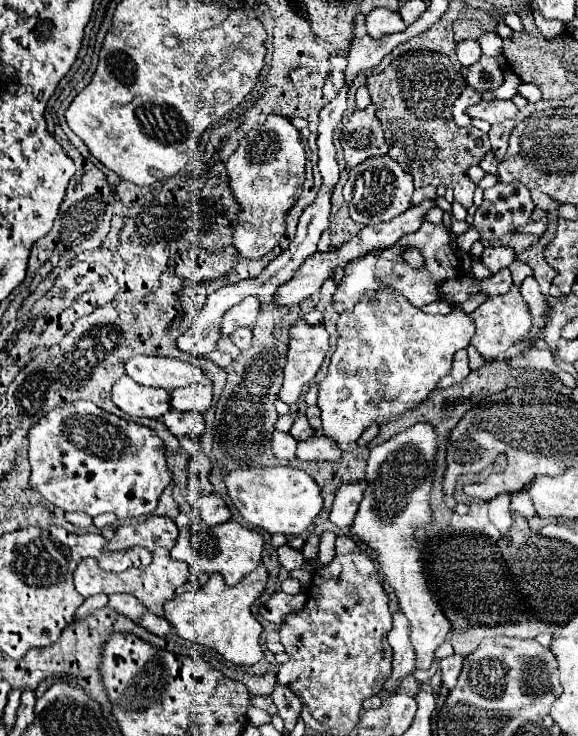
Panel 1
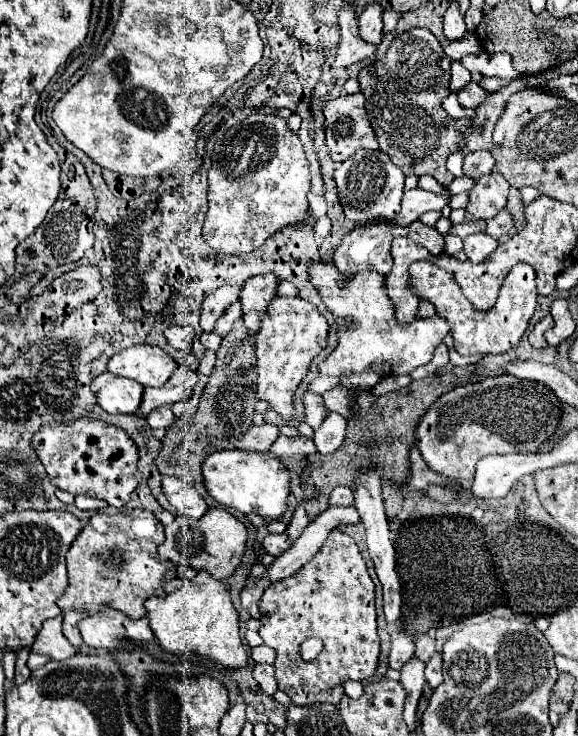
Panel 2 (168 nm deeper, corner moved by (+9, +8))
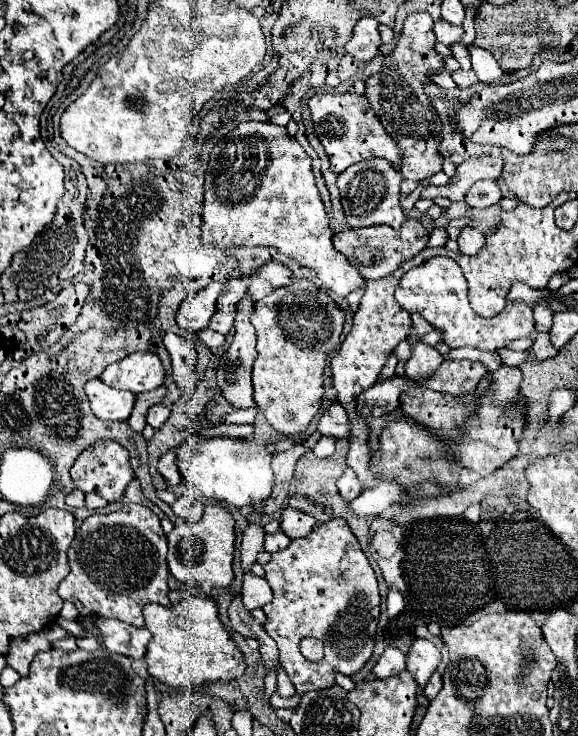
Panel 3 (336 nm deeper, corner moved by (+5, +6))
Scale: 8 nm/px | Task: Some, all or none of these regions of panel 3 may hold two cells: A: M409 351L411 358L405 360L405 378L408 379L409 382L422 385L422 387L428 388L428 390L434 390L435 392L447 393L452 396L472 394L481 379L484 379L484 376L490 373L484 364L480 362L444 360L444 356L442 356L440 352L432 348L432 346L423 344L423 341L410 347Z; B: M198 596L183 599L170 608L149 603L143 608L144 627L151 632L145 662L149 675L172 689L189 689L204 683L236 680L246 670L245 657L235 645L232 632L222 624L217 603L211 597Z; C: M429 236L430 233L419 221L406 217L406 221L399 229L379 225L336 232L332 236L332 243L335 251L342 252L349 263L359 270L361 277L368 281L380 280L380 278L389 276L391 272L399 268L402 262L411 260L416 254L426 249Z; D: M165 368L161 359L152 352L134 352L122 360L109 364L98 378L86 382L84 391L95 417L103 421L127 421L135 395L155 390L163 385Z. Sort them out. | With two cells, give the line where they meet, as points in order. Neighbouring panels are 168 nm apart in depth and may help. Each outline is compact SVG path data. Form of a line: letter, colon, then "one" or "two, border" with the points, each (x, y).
A: two, border (444, 361), (430, 377), (417, 383)
B: one
C: one
D: two, border (98, 379), (111, 387), (127, 389), (134, 395)

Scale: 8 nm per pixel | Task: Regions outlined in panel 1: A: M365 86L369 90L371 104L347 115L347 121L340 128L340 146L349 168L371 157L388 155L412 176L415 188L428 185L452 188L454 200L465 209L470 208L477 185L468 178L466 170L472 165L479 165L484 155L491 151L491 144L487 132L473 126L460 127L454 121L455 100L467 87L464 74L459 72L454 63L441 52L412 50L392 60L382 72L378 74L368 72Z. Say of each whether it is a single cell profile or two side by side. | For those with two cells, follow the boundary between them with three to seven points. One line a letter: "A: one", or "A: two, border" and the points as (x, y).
A: two, border (371, 104), (375, 108), (375, 116), (381, 125), (383, 137), (388, 146), (387, 154)

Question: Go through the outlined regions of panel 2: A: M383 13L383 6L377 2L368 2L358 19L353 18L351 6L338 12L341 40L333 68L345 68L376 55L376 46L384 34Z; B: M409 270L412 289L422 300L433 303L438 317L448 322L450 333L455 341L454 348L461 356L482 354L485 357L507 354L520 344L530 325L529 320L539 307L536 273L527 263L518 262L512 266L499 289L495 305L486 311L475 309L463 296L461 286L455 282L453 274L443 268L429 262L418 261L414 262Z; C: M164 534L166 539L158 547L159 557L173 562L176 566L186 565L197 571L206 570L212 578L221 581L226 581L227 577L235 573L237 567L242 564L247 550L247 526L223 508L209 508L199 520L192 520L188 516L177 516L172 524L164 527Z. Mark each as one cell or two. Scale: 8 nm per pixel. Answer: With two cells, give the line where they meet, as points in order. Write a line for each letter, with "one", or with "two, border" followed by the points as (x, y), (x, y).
A: two, border (358, 19), (357, 29), (359, 35), (364, 40), (376, 45)
B: one
C: one

